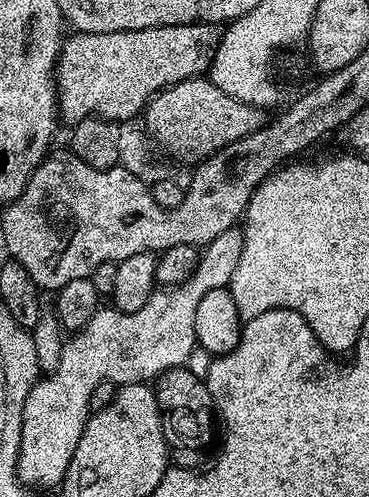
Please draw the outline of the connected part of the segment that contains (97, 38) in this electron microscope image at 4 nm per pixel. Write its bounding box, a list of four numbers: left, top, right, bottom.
[55,22,222,124]

